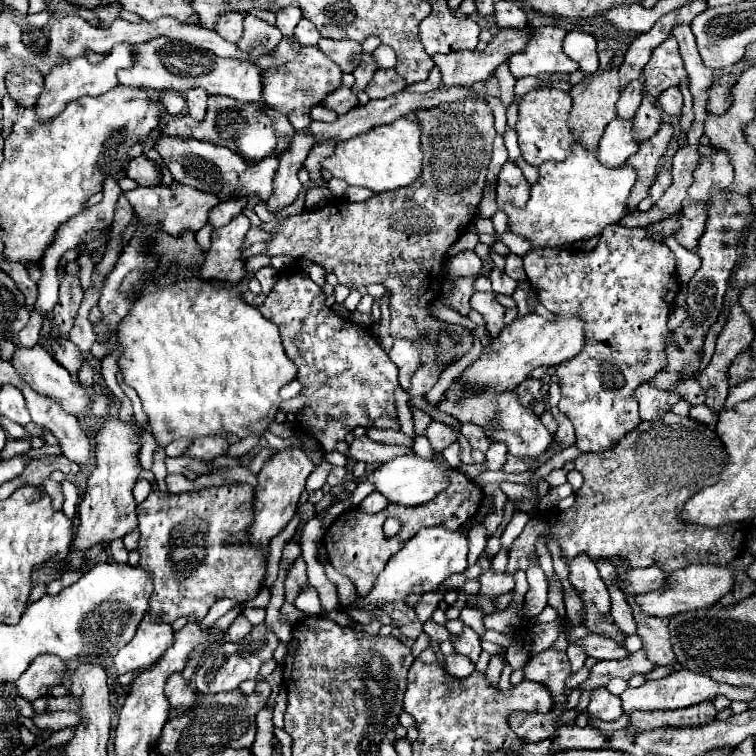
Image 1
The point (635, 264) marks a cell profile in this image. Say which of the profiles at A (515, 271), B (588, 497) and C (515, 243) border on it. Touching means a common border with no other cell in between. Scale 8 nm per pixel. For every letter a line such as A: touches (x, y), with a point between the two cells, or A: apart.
A: touches (524, 269)
B: touches (615, 444)
C: touches (528, 252)

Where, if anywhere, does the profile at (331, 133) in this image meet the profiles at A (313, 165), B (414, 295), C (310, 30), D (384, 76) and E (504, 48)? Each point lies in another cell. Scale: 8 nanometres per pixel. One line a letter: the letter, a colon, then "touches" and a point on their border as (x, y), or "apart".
A: touches (325, 140)
B: touches (448, 103)
C: apart
D: touches (388, 96)
E: touches (457, 85)

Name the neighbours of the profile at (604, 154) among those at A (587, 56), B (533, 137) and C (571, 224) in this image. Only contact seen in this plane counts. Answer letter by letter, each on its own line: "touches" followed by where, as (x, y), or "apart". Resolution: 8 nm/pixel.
A: apart
B: apart
C: touches (604, 165)

